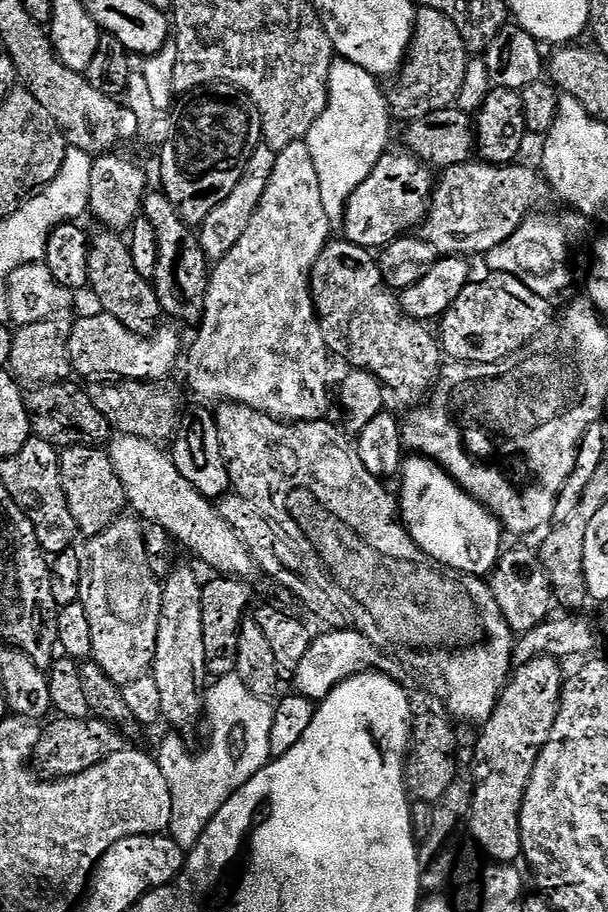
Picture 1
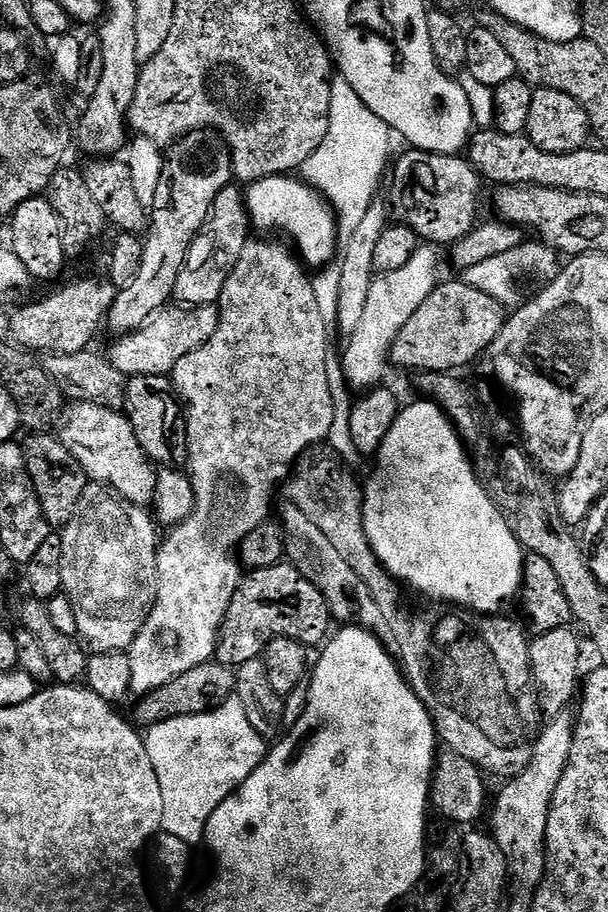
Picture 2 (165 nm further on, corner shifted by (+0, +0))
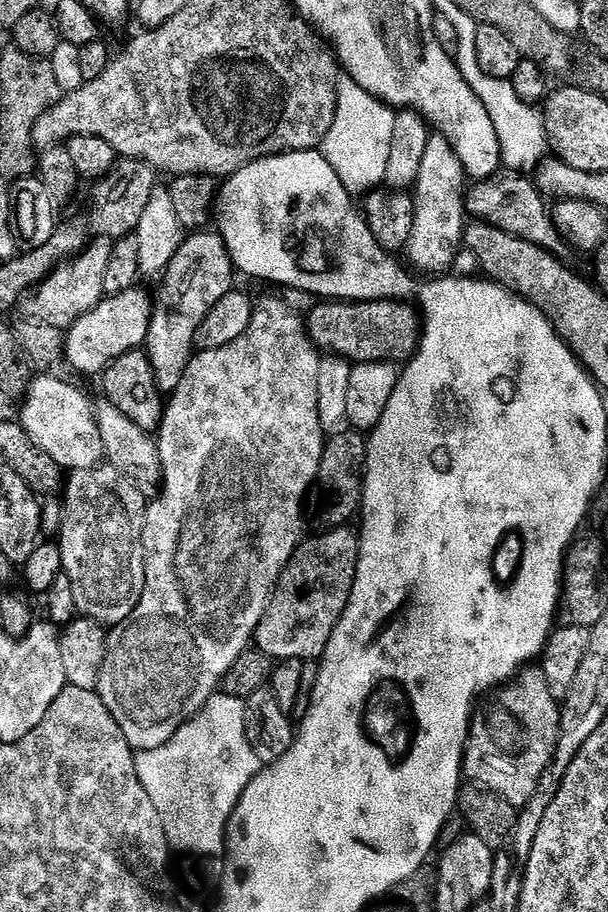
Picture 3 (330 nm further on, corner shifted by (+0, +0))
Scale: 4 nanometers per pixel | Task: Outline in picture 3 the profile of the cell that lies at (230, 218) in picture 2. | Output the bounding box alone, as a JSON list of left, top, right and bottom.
[146,230,234,394]

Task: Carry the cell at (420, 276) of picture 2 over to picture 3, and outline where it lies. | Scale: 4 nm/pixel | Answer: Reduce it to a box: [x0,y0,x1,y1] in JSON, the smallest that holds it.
[406,135,466,274]

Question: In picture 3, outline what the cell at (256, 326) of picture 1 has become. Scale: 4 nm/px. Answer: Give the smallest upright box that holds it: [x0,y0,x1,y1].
[95,296,326,753]

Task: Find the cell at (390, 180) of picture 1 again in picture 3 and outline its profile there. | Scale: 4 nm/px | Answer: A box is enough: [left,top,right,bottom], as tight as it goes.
[466,170,566,254]

